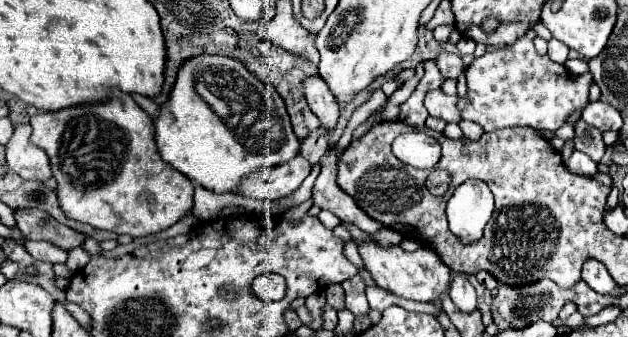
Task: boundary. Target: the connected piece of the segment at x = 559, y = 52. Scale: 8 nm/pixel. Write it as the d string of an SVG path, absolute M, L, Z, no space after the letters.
M555 38L549 40L549 52L547 52L547 56L549 56L553 62L565 64L567 54L569 54L569 48L565 48L565 44L561 44L561 42L555 40Z

